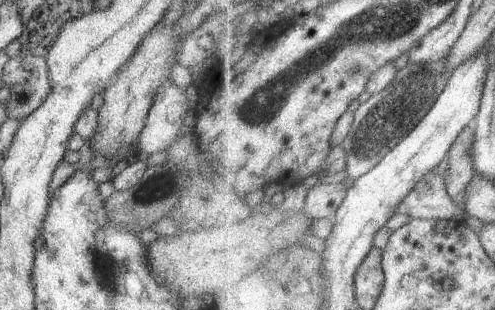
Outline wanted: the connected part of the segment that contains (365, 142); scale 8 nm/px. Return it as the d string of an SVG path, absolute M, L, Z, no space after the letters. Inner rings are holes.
M448 58L424 65L409 61L408 65L398 72L394 83L384 91L373 94L370 101L356 105L355 120L341 144L347 154L348 175L356 181L380 165L384 158L427 118L450 80Z

